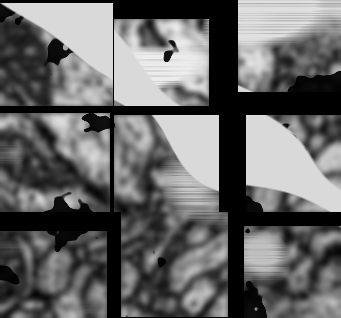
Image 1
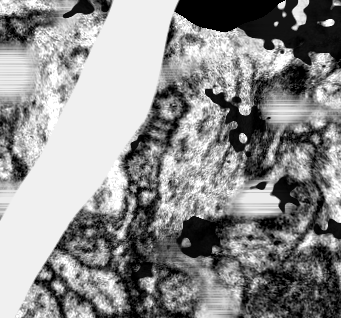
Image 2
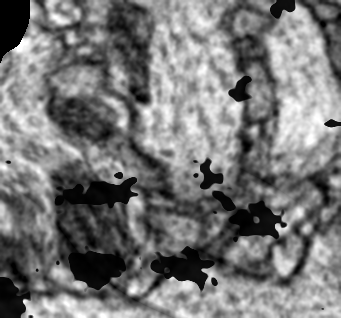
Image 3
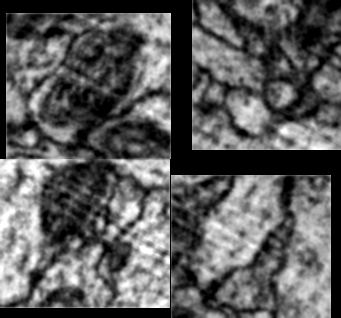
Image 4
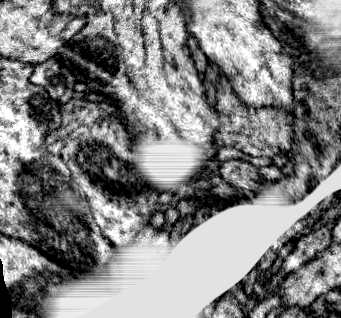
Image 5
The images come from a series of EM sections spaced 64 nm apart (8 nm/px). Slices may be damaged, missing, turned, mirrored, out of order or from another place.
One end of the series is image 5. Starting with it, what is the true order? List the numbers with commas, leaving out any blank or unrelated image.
5, 4, 1, 2, 3

